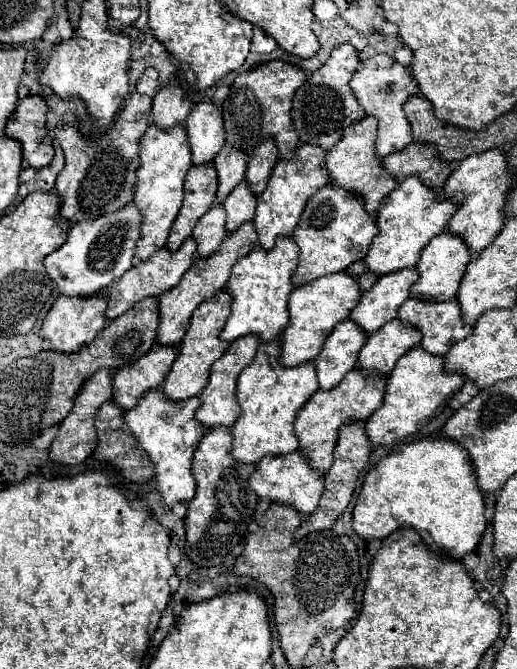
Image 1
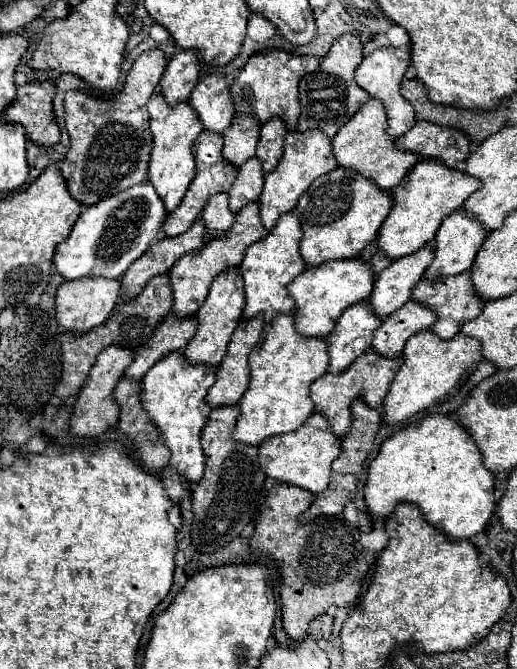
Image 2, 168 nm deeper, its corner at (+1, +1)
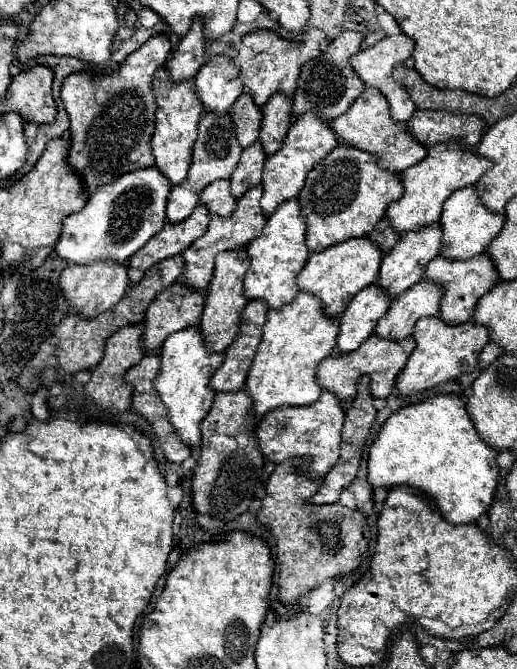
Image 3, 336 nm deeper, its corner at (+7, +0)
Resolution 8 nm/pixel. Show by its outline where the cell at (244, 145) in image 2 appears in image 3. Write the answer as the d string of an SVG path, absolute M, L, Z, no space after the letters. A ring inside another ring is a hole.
M244 92L232 106L234 130L242 148L248 148L258 140L260 122L262 122L262 108L254 104L250 92Z

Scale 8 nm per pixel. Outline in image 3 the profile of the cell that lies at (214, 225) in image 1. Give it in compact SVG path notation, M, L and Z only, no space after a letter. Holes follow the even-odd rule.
M218 180L202 190L200 200L208 206L210 214L230 216L236 208L236 198L230 194L230 180Z

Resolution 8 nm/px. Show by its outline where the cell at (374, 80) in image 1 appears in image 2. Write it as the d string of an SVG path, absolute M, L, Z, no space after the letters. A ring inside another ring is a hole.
M380 47L380 49L372 51L370 55L366 55L364 61L356 69L358 87L366 89L370 93L370 97L376 97L376 99L382 101L382 105L386 109L386 115L388 115L386 133L394 139L400 137L404 131L408 131L416 123L412 105L400 95L400 85L402 85L402 79L404 79L404 73L406 73L408 65L410 65L410 47L400 47L400 49Z

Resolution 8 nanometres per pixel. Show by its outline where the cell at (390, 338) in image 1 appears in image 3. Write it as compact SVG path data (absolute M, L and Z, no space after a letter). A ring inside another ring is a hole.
M422 280L414 284L414 288L406 290L402 298L396 298L388 312L380 318L376 326L376 334L380 338L408 338L414 332L414 324L422 316L438 316L440 298L444 288L430 280Z

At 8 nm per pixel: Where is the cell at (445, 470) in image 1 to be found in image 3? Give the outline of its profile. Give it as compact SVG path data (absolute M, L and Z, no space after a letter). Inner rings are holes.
M438 394L422 402L408 404L396 410L382 426L378 438L370 446L368 458L368 482L372 488L394 488L400 484L412 486L428 494L434 500L442 516L452 524L476 522L492 504L494 490L498 486L500 468L496 464L498 450L488 446L476 432L472 418L468 416L466 402L460 394Z

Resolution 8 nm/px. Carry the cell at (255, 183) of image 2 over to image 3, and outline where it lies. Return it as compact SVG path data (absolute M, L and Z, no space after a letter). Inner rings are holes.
M254 142L250 148L246 148L242 152L240 162L230 176L230 182L232 182L230 188L232 188L234 198L240 198L248 188L260 184L264 160L266 160L266 154L264 154L260 142Z

